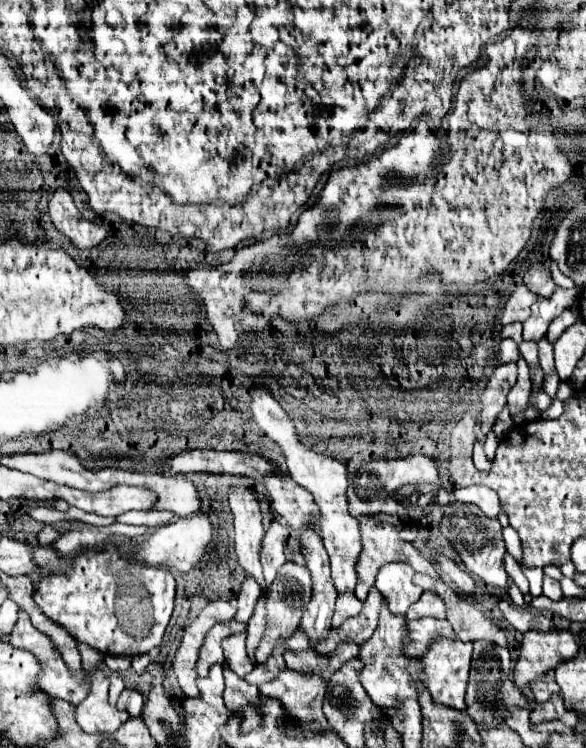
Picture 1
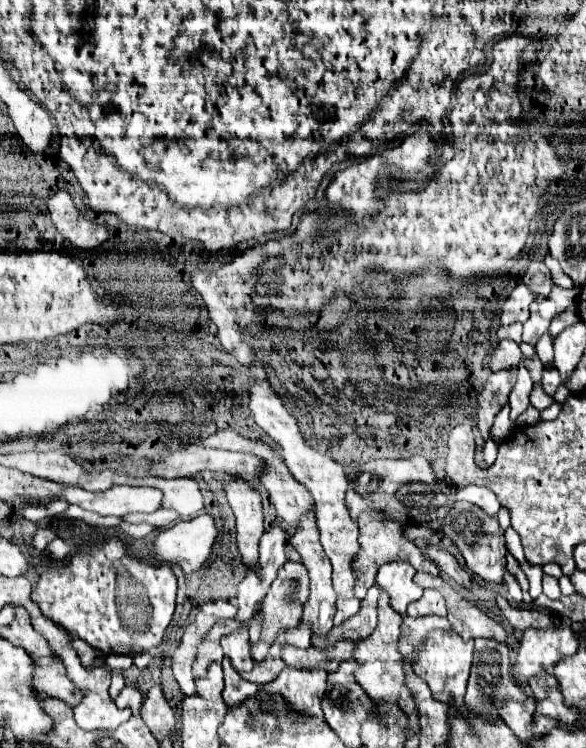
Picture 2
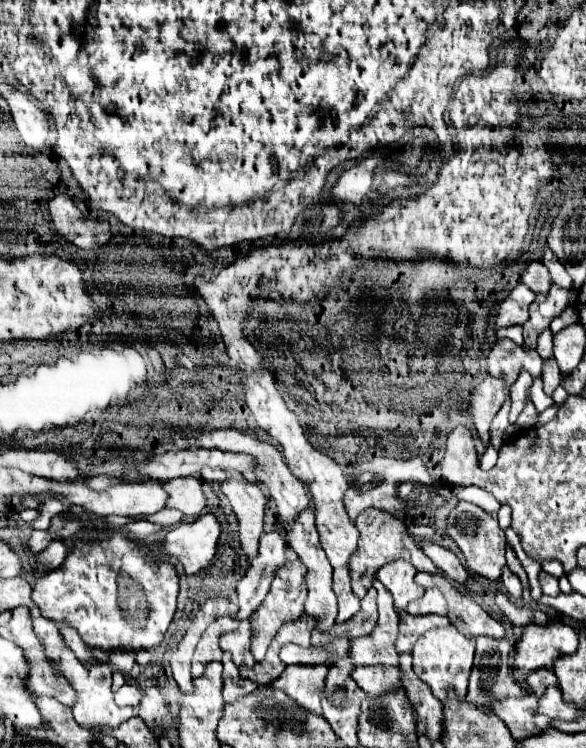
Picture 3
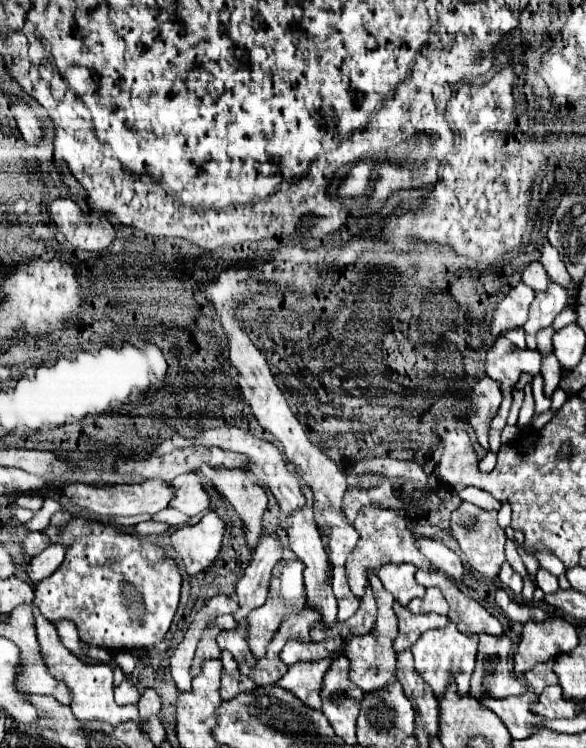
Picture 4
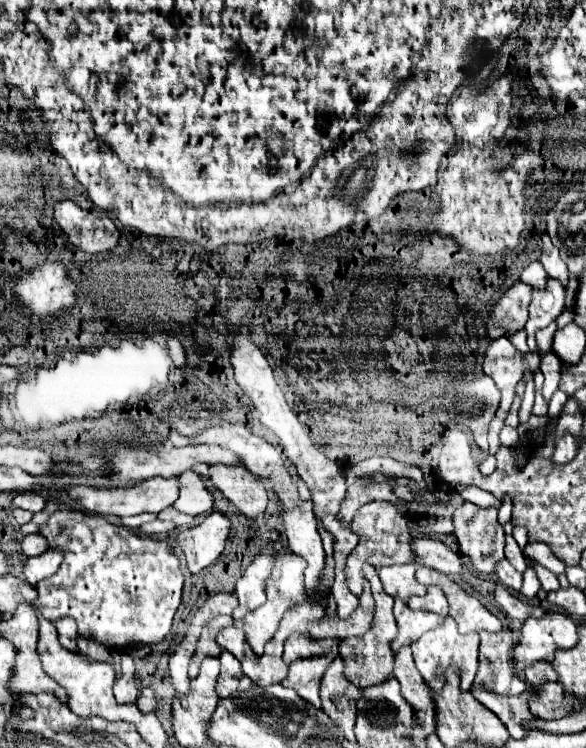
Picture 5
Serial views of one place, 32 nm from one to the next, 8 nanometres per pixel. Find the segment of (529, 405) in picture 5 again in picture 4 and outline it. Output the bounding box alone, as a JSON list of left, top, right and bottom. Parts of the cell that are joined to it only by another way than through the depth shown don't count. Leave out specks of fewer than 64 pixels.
[517,383,535,427]

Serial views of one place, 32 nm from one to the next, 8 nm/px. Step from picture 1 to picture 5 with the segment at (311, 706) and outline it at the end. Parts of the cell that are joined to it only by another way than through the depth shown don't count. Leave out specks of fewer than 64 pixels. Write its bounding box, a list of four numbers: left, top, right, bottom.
[282,652,334,708]

